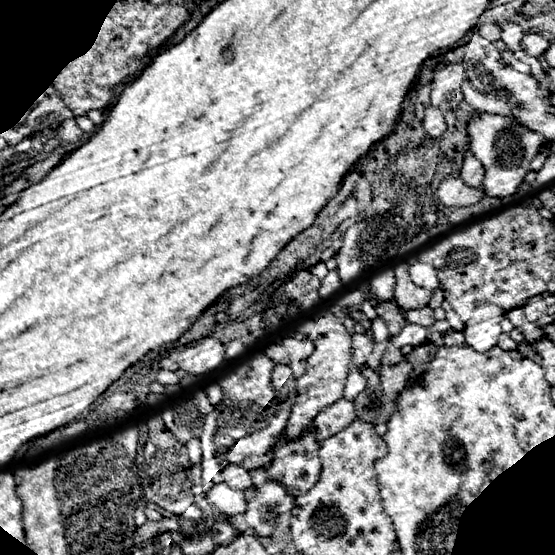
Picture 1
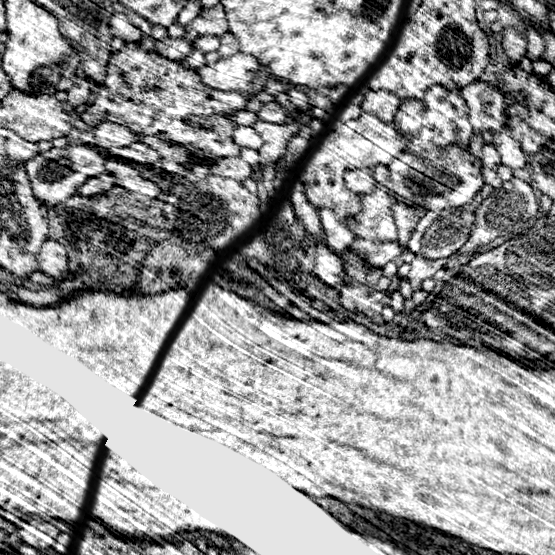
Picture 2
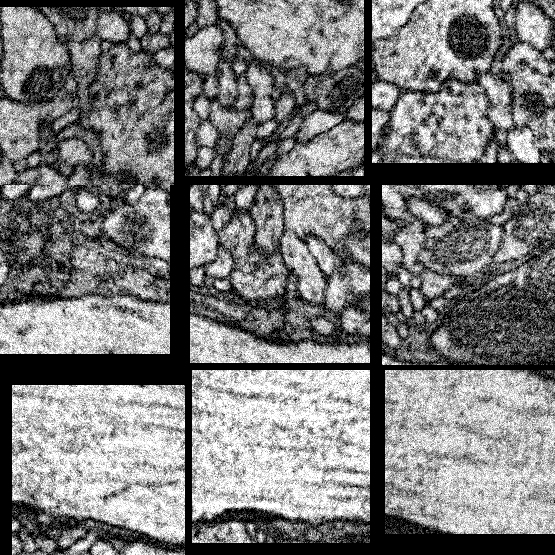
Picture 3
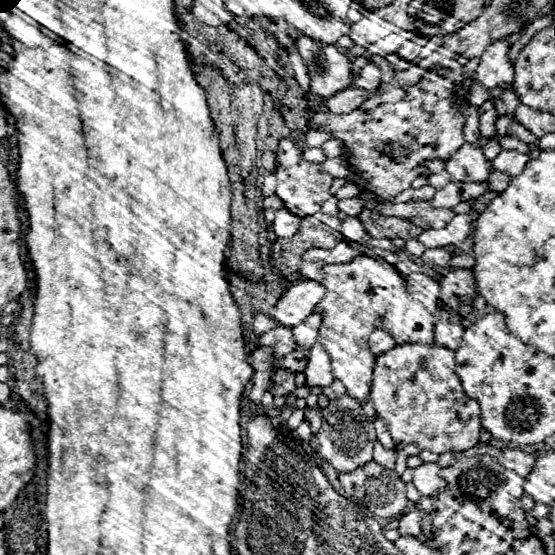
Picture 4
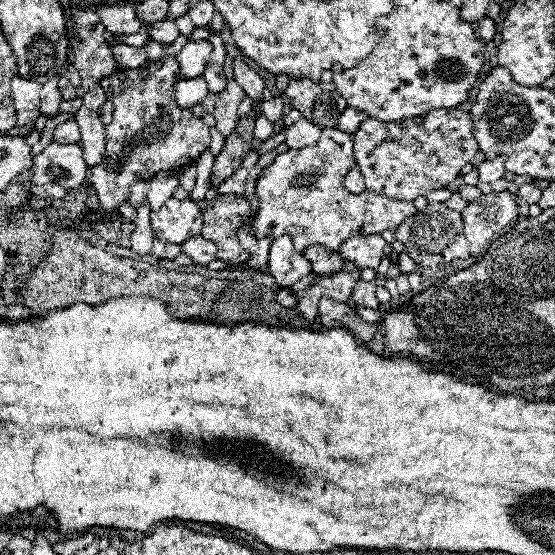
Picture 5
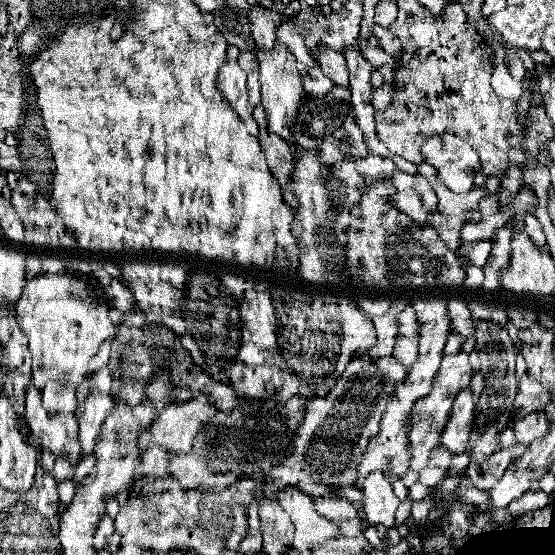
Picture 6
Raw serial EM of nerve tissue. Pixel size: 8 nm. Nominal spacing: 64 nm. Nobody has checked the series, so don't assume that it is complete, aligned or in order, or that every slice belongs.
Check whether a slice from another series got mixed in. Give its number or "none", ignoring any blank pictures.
6

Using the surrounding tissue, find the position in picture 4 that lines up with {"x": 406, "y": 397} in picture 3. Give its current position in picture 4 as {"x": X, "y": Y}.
{"x": 187, "y": 426}

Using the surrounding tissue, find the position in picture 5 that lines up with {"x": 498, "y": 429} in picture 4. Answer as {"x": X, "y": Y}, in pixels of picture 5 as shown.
{"x": 460, "y": 94}

